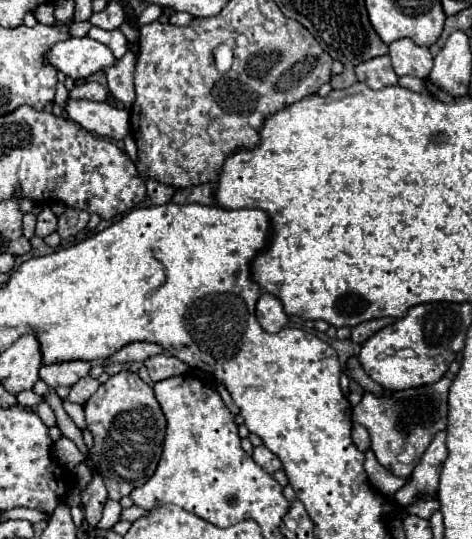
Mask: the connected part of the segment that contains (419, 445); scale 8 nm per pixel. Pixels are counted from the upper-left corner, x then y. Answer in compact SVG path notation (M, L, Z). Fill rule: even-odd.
M443 376L439 382L421 386L417 390L411 388L411 390L393 392L391 398L387 398L387 396L377 398L367 392L367 394L363 394L363 400L357 406L353 406L353 420L369 430L371 448L373 448L379 464L385 470L389 470L393 476L407 478L413 472L417 460L423 456L431 438L439 430L447 428L447 392L449 392L449 388L451 388L451 378ZM407 446L415 448L415 460L411 464L399 462L399 454L403 454Z

